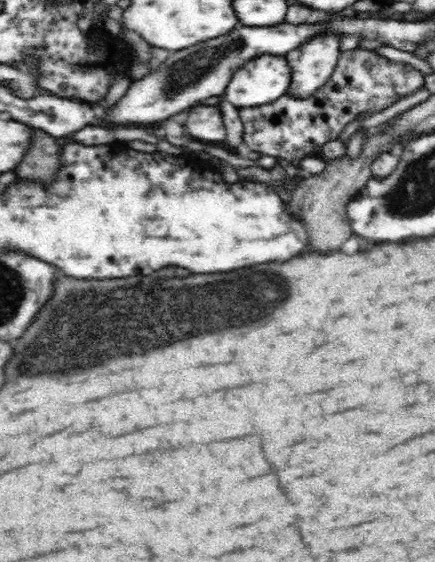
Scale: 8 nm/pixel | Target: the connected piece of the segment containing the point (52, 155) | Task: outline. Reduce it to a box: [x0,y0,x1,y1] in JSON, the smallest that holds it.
[17,128,62,181]

